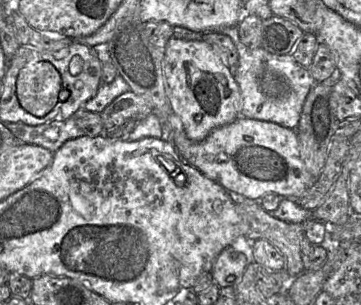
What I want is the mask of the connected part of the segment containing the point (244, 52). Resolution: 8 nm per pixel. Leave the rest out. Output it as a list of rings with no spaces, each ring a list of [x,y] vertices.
[[[238,26],[216,28],[213,31],[228,35],[237,48],[238,65],[233,74],[241,92],[241,116],[296,129],[306,97],[316,83],[309,69],[298,64],[291,54],[276,55],[262,46],[248,48],[239,38]]]

